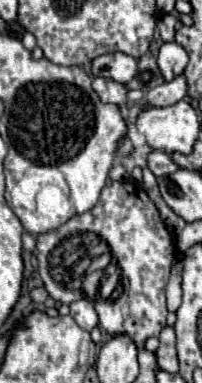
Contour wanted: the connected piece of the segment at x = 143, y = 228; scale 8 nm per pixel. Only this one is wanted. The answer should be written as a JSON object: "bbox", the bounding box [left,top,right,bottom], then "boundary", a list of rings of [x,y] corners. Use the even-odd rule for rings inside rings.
{"bbox":[34,180,176,350],"boundary":[[[120,180],[120,182],[112,182],[110,186],[104,186],[100,200],[92,210],[78,214],[70,218],[66,224],[62,224],[58,230],[40,234],[36,238],[34,256],[38,258],[38,274],[44,280],[44,288],[48,290],[48,294],[54,300],[60,300],[62,304],[72,302],[72,294],[76,294],[78,282],[70,276],[66,278],[50,276],[52,250],[62,246],[62,242],[66,242],[68,238],[84,232],[94,232],[96,236],[104,238],[110,246],[112,256],[118,260],[118,268],[120,268],[122,294],[114,302],[102,298],[94,300],[94,306],[100,316],[100,328],[104,328],[110,336],[126,334],[138,346],[138,350],[144,350],[146,340],[158,338],[158,334],[166,326],[168,310],[166,310],[164,290],[166,290],[172,262],[176,258],[176,246],[170,230],[160,218],[160,212],[154,206],[154,202],[140,186],[132,184],[130,180]]]}

